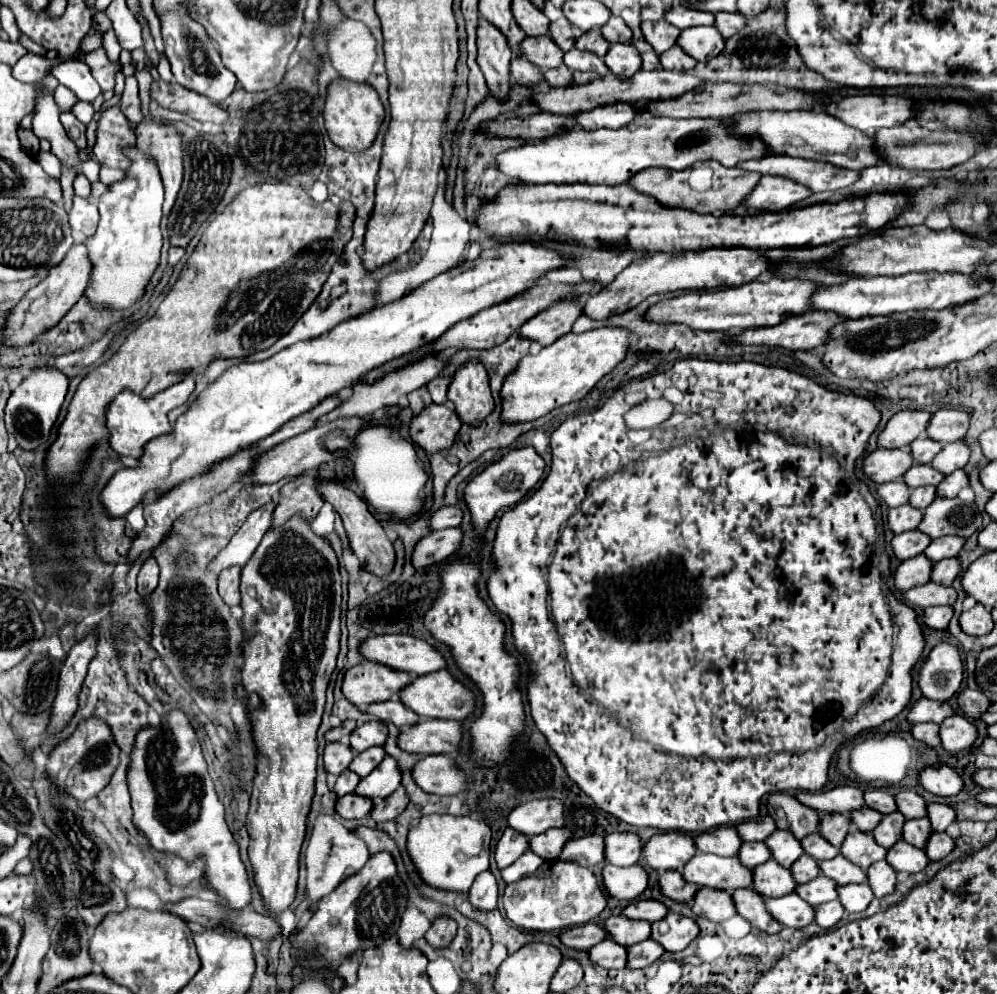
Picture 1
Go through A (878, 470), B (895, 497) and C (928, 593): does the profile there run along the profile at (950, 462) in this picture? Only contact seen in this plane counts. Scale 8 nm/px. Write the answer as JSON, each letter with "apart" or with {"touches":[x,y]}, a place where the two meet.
{"A":"apart","B":"apart","C":"apart"}

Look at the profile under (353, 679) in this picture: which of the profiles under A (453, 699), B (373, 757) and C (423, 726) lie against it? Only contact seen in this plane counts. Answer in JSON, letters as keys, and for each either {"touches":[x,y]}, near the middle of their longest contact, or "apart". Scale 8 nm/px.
{"A":{"touches":[404,686]},"B":"apart","C":"apart"}

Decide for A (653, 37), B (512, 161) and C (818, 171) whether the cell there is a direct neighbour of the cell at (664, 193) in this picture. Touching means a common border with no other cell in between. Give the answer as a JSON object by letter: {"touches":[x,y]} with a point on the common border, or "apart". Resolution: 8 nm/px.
{"A":"apart","B":{"touches":[658,166]},"C":{"touches":[748,170]}}

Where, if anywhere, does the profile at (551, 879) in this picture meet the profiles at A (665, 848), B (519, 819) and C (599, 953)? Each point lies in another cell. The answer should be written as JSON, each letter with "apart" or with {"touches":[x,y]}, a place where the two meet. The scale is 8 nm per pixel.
{"A":"apart","B":"apart","C":"apart"}

